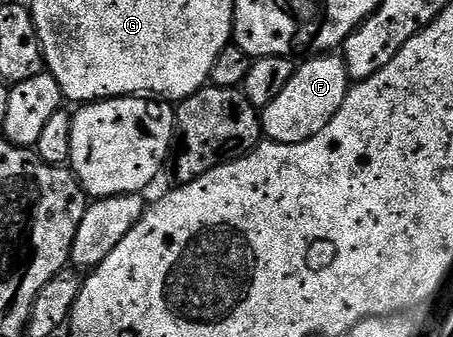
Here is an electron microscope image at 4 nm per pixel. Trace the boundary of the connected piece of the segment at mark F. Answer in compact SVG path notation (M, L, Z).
M337 53L310 56L303 62L306 63L295 69L284 92L280 92L280 96L261 111L262 133L269 141L300 144L316 136L316 132L320 132L320 128L324 128L328 120L340 112L340 104L344 104L344 96L350 91L352 83L346 71L346 61Z

